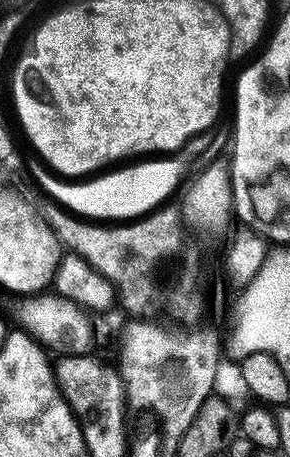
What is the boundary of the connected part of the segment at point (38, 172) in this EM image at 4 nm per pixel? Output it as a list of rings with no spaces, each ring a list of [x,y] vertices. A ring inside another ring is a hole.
[[[207,134],[194,136],[183,145],[181,155],[167,154],[162,158],[143,158],[138,162],[104,171],[94,178],[80,179],[78,182],[60,178],[42,160],[35,158],[32,159],[31,176],[55,199],[52,201],[58,202],[64,209],[80,217],[90,218],[95,222],[127,222],[132,218],[142,218],[148,212],[154,212],[164,202],[170,201],[167,199],[174,194],[175,187],[184,183],[183,175],[186,174],[191,159],[201,155],[210,146],[209,137]]]

